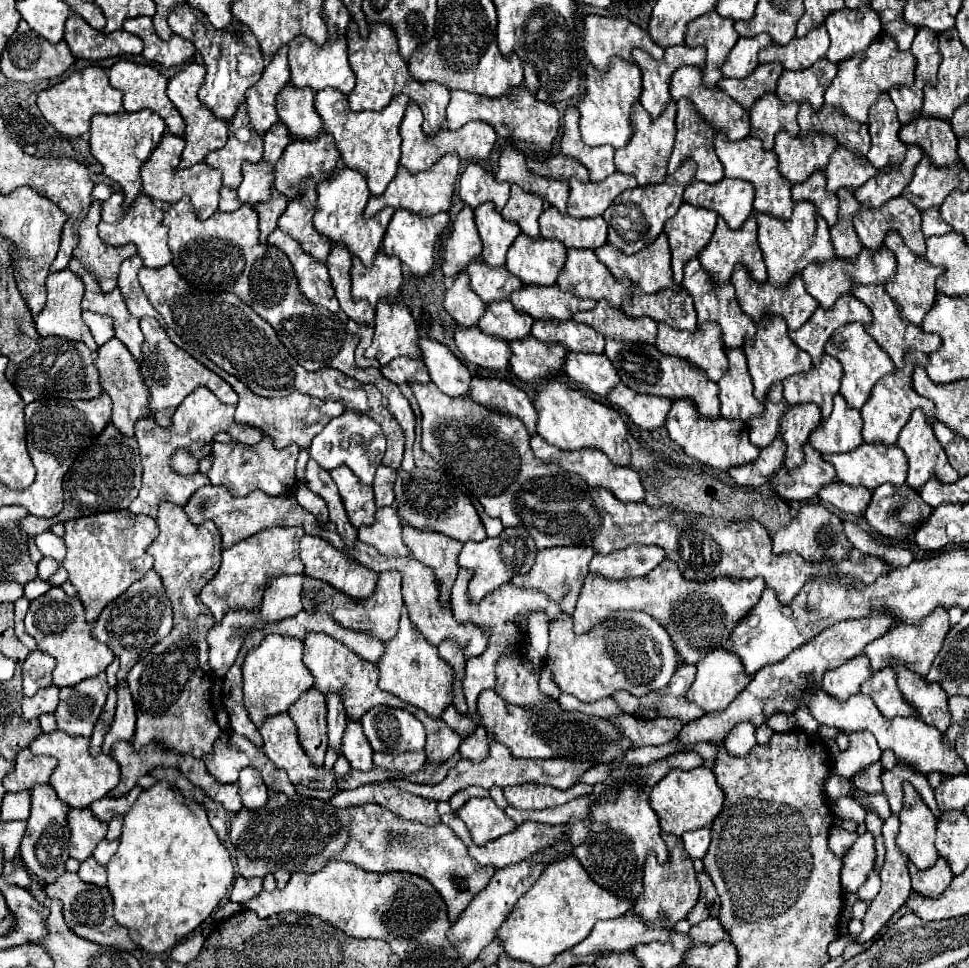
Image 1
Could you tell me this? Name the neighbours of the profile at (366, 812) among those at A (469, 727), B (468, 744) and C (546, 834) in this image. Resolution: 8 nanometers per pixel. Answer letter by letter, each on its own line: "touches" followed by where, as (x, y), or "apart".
A: apart
B: apart
C: touches (467, 847)

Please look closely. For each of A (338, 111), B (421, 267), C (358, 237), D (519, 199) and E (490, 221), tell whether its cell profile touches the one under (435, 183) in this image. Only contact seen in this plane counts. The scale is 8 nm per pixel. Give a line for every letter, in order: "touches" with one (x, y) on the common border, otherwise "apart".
A: touches (388, 183)
B: touches (420, 214)
C: touches (375, 213)
D: apart
E: apart

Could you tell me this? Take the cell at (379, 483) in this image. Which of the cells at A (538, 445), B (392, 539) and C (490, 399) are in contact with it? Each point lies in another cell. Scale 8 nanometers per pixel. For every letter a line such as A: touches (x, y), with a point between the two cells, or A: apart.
A: apart
B: touches (385, 506)
C: apart

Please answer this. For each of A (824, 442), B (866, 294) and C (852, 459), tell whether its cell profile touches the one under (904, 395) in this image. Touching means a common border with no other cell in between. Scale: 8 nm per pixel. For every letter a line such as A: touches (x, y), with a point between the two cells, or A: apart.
A: touches (861, 426)
B: touches (909, 351)
C: touches (879, 441)

